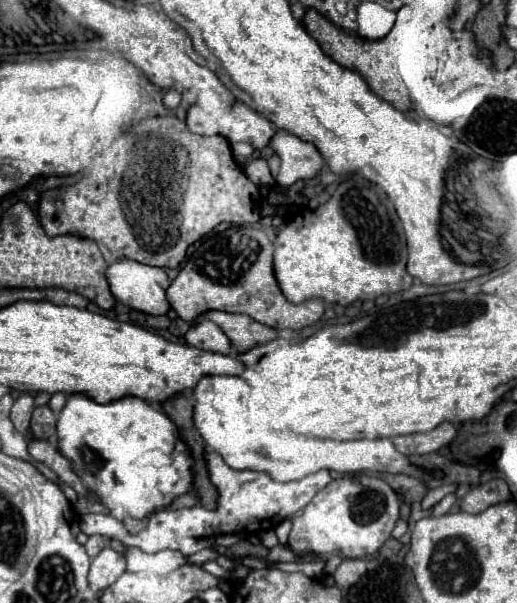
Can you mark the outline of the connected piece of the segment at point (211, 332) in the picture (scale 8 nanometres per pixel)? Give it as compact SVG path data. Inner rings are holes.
M201 319L197 323L191 325L191 329L185 335L187 343L205 351L213 351L213 353L221 353L221 355L229 355L233 353L231 341L227 339L227 335L221 331L221 327L217 323L211 323L209 319Z

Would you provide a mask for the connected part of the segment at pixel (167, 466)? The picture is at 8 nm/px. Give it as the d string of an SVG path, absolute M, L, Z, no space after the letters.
M69 395L67 403L65 403L65 407L61 409L59 419L57 419L57 449L59 449L59 453L71 463L75 475L83 481L83 485L87 487L89 493L93 493L93 495L99 497L99 499L113 499L115 503L123 505L123 509L125 509L133 519L147 519L147 517L151 517L155 511L167 509L177 497L185 495L185 493L197 495L195 483L193 483L193 455L191 455L189 445L179 437L179 431L177 431L175 423L173 423L165 413L157 411L155 407L151 407L149 403L145 403L143 399L137 399L137 397L125 397L125 399L119 399L119 401L115 401L115 403L109 403L109 405L99 405L99 403L93 403L91 399L87 399L85 395Z

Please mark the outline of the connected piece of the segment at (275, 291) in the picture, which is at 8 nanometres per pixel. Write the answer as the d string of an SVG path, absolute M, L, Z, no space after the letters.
M229 227L227 231L211 233L193 247L185 267L169 285L167 299L177 315L187 323L193 323L199 315L215 309L249 315L277 331L313 325L321 319L325 303L321 299L309 299L299 305L289 303L275 279L273 251L273 241L253 227Z

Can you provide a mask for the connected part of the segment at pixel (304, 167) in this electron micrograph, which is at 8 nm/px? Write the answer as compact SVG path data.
M277 131L271 147L281 157L281 171L275 177L281 187L291 187L299 179L315 179L321 173L323 157L311 143L287 131Z

